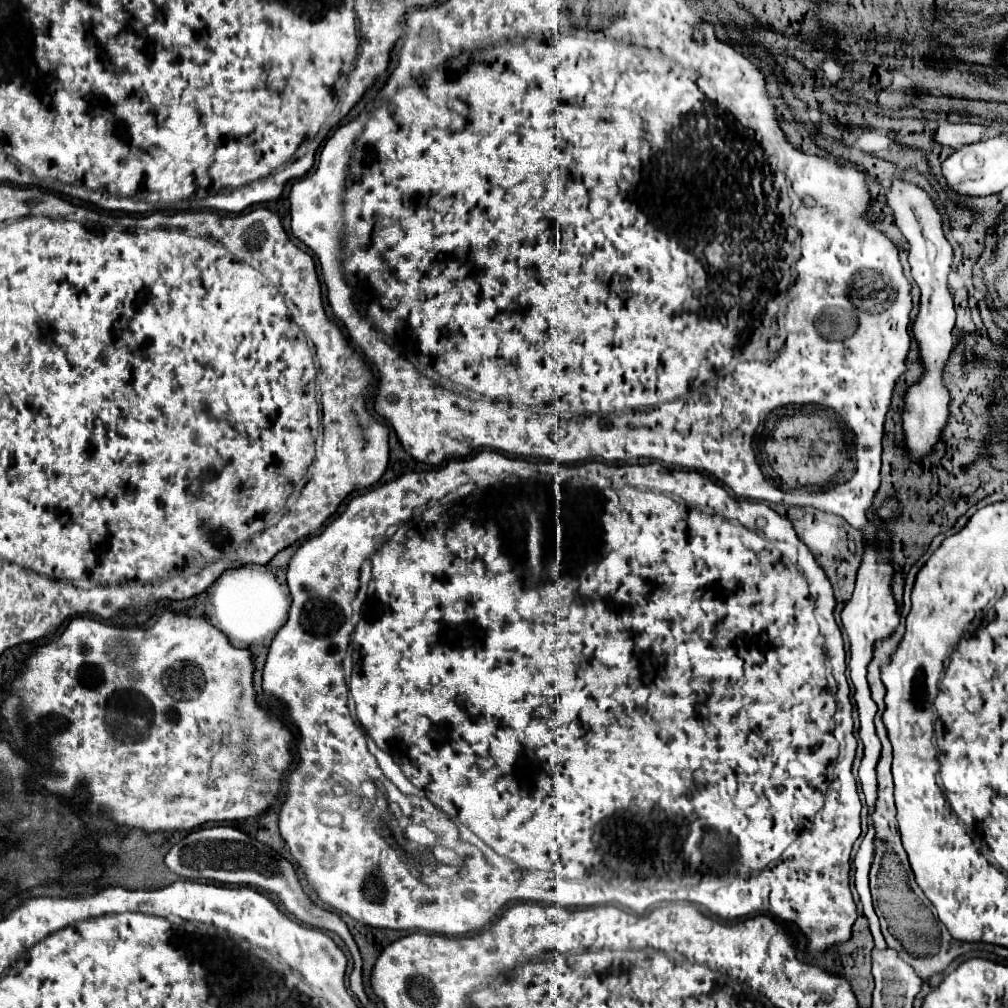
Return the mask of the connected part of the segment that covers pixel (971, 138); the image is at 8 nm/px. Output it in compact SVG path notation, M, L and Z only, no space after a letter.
M941 124L937 130L935 140L945 146L965 146L971 142L979 142L985 136L985 126L983 124Z

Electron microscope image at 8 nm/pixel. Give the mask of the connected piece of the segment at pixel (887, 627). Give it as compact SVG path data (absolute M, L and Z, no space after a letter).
M877 528L877 536L879 538L873 542L873 546L863 548L863 562L857 570L857 582L855 582L853 596L841 612L841 622L843 622L843 628L847 632L849 648L851 648L849 674L851 674L853 686L855 686L855 700L857 700L857 710L859 710L859 724L861 724L859 736L861 736L861 742L865 746L865 756L863 756L861 766L859 766L859 780L861 780L861 790L865 794L869 810L875 804L875 766L879 762L881 742L875 734L875 724L873 724L877 704L871 698L871 690L869 690L869 684L865 678L867 676L867 662L871 662L875 640L891 636L891 630L895 630L895 626L899 624L899 606L897 606L893 592L891 592L893 572L895 572L891 566L891 532L885 528Z

